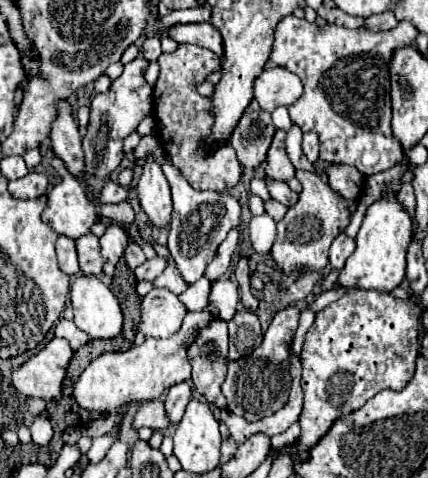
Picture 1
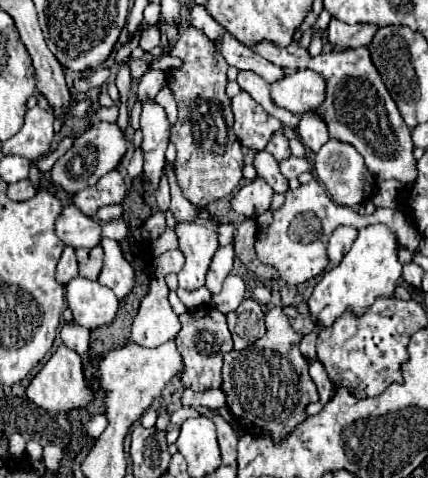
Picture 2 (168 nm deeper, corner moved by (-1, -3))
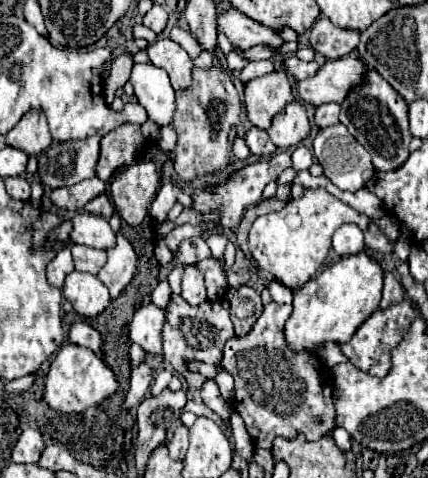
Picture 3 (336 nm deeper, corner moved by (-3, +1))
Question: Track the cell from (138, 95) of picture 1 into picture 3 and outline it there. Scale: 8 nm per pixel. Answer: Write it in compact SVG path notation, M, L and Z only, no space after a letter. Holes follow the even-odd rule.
M87 137L51 145L39 155L37 177L43 185L57 189L77 185L95 177L95 167L101 151L101 137Z

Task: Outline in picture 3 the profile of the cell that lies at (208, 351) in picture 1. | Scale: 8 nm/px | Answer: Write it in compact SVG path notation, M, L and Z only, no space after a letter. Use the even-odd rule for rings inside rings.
M181 295L171 297L171 303L167 305L167 325L163 329L163 357L175 369L175 373L179 377L183 377L187 387L201 389L203 383L207 381L207 377L203 377L197 371L191 371L187 365L191 361L219 365L223 345L231 337L235 337L233 323L229 319L229 311L219 301L205 301L197 307L193 307Z

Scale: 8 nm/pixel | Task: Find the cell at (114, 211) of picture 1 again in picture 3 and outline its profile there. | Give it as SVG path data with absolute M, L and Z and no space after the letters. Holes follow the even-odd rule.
M99 195L99 197L95 197L95 201L89 201L85 205L85 211L95 213L95 215L101 215L105 219L111 219L111 215L115 213L115 207L113 207L109 195Z

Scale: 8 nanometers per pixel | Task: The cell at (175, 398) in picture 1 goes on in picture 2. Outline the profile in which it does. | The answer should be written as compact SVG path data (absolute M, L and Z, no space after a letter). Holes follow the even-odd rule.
M185 389L181 401L183 405L189 405L189 407L209 407L209 409L227 407L227 397L223 389L207 389L207 391Z

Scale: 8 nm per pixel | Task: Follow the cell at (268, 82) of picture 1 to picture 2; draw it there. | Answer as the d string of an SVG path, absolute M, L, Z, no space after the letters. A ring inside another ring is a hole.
M311 69L287 73L271 85L271 97L279 107L301 115L325 101L325 77Z

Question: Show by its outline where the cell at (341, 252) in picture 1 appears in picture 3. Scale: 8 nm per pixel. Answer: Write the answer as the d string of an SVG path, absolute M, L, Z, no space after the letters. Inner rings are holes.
M349 223L349 225L341 225L335 233L333 233L333 251L337 255L351 255L351 253L359 253L363 251L365 243L363 243L363 233L357 225Z

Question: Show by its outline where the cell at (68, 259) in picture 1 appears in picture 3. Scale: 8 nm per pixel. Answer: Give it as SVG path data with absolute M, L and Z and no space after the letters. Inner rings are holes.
M67 245L65 249L61 249L57 253L57 257L49 263L47 267L47 281L55 287L63 287L65 277L73 271L73 255L71 255L71 247Z

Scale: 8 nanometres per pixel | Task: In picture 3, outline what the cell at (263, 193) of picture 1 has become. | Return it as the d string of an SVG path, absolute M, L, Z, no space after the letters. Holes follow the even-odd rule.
M237 137L237 139L233 141L233 153L235 153L235 157L241 159L241 161L247 161L247 159L251 157L251 151L249 151L247 143L245 143L241 137Z

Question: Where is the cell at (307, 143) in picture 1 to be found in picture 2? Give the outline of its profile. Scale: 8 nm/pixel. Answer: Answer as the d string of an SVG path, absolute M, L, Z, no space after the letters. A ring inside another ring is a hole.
M307 111L301 115L299 121L299 135L305 147L309 147L313 153L317 153L317 149L321 149L321 145L325 145L325 141L329 141L329 131L325 121L321 121L321 117L317 117L315 111Z

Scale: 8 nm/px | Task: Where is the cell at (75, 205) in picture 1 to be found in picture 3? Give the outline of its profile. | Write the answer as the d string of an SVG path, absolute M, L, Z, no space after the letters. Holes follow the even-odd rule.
M79 211L71 219L71 243L87 245L93 249L109 249L115 245L115 233L111 231L107 219L87 211Z

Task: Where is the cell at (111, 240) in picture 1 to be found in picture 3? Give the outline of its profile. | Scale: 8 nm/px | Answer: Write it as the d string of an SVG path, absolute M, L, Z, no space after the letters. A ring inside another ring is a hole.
M117 233L117 243L115 247L107 249L107 263L97 273L97 277L107 285L111 299L115 299L133 281L135 265L137 257L131 243L121 233Z

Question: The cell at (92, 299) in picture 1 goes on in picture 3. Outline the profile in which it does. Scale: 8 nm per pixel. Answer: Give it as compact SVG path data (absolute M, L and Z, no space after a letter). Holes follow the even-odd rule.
M73 271L65 277L63 295L83 317L97 317L111 303L109 289L95 275L81 271Z

